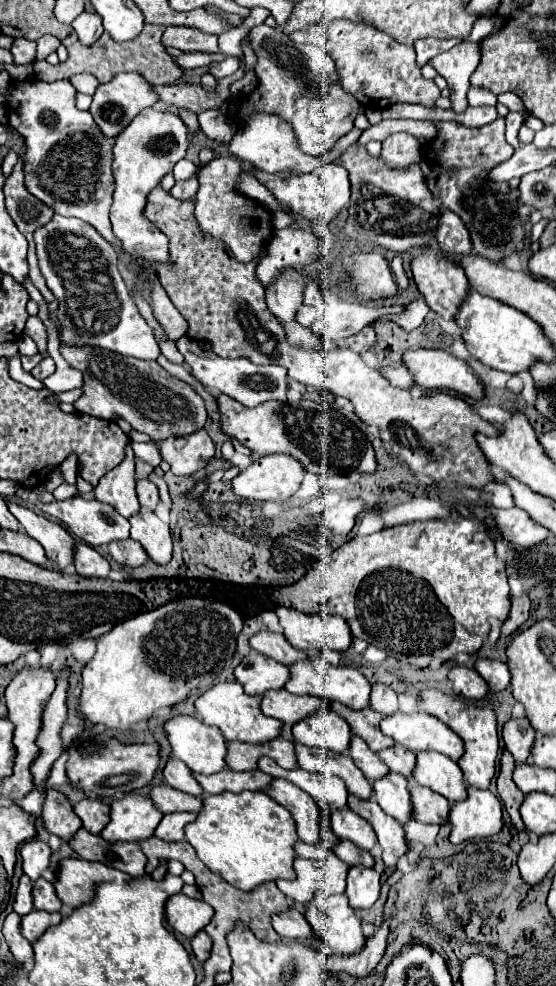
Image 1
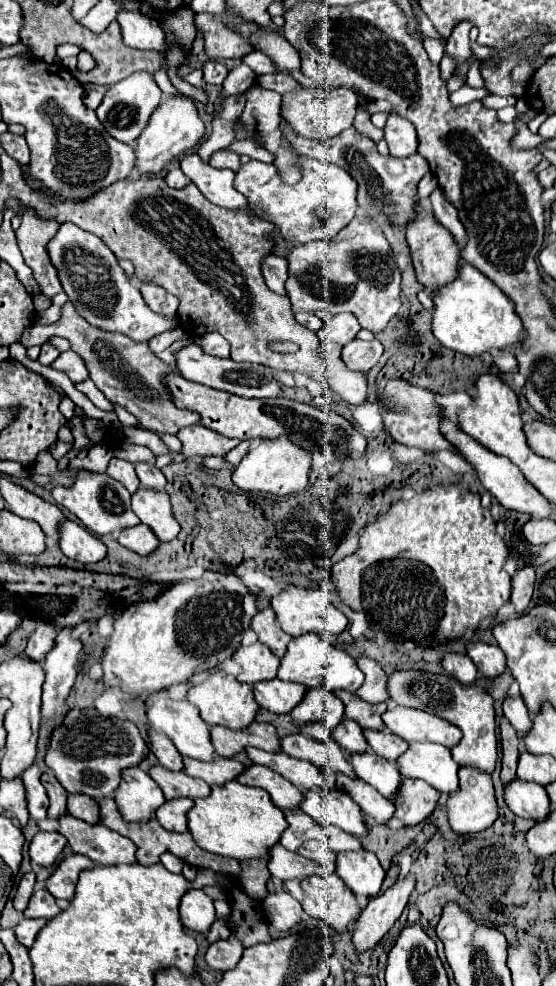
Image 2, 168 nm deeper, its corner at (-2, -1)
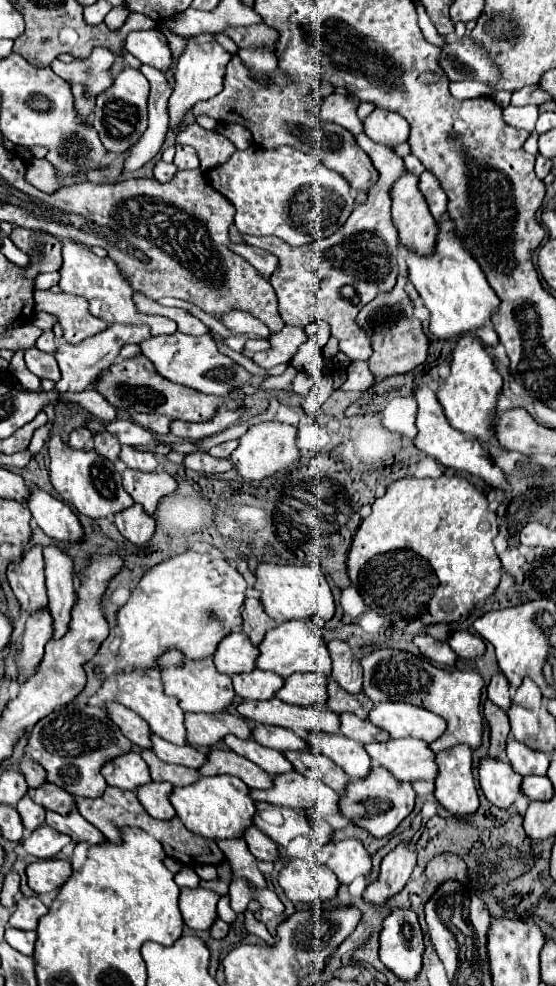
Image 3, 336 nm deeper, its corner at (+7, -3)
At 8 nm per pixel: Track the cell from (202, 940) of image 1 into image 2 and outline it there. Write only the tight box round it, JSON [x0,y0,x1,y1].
[208,921,230,943]

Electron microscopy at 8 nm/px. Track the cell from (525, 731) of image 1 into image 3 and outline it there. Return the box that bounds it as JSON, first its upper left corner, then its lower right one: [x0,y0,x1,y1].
[487,673,511,711]

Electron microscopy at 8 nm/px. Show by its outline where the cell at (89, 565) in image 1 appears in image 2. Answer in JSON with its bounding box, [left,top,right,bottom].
[58,519,106,563]

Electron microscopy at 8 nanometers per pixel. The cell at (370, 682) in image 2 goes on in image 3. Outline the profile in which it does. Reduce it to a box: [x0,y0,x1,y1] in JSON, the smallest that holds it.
[327,641,363,693]

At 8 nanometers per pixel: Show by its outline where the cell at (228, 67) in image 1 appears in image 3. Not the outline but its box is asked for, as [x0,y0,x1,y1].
[167,33,231,131]

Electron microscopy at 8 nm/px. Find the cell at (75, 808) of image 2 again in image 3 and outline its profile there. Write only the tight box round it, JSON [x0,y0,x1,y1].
[27,783,77,815]

